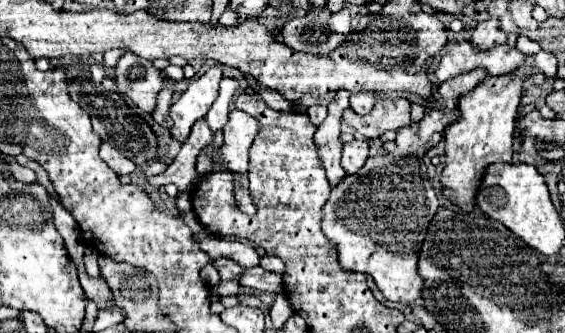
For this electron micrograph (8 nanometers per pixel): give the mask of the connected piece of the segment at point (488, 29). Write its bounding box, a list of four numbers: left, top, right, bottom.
[471,17,507,47]

